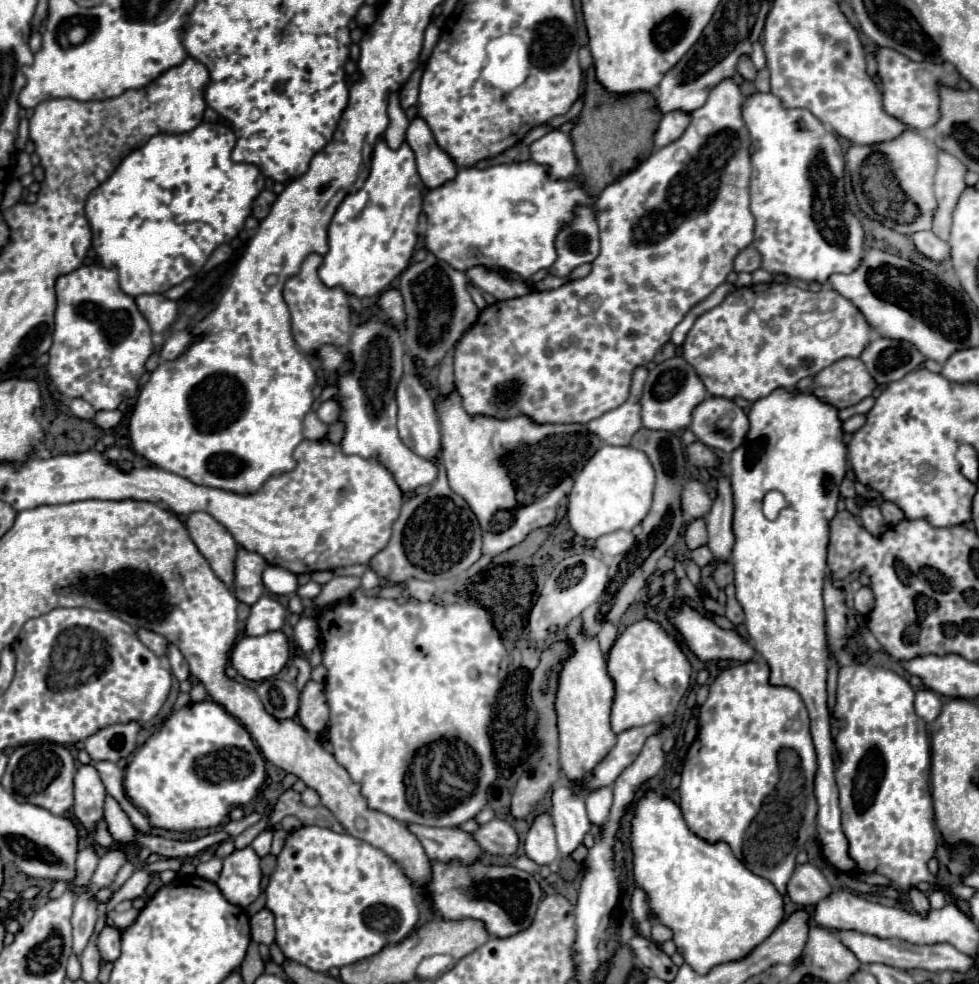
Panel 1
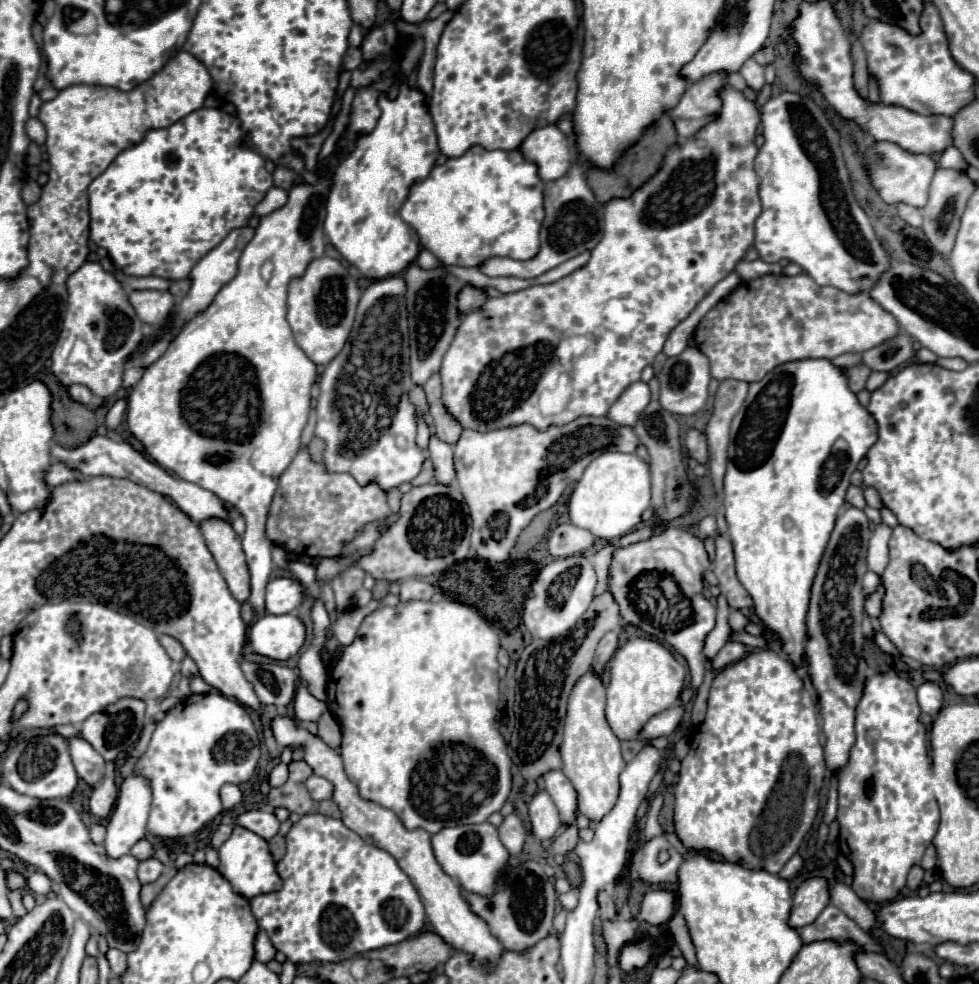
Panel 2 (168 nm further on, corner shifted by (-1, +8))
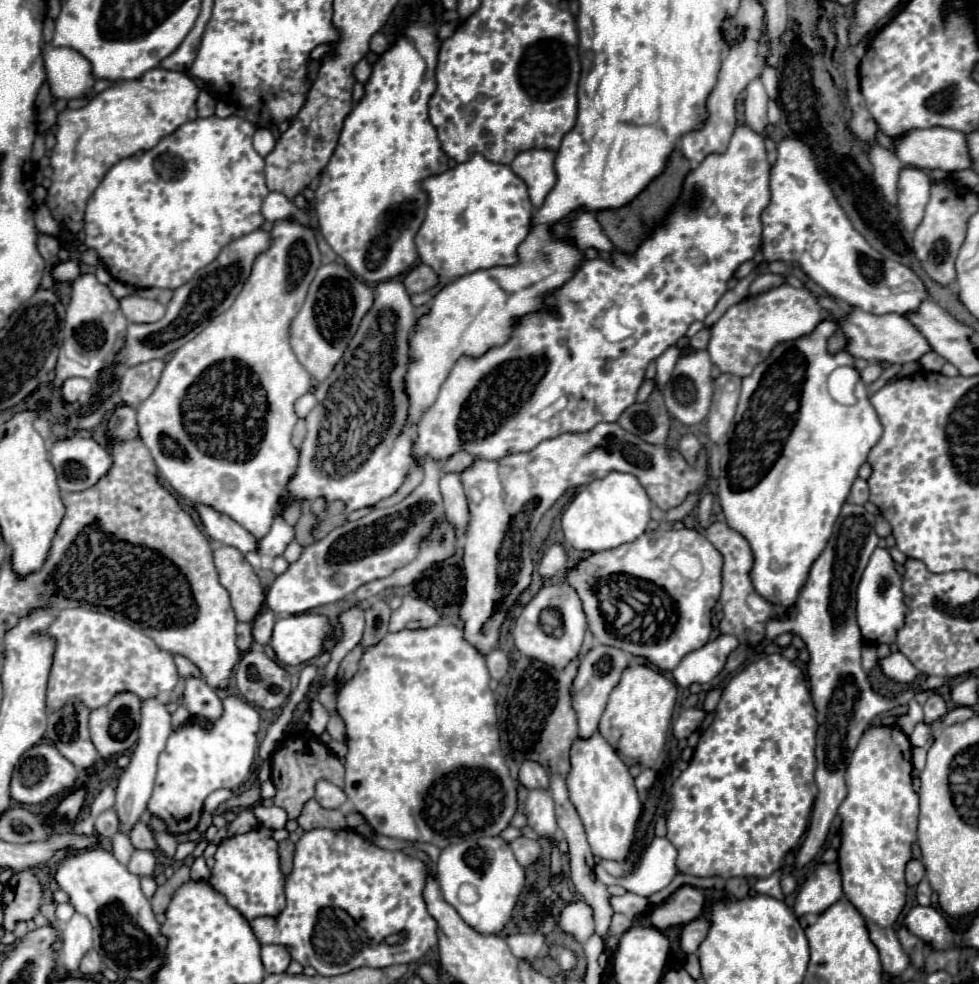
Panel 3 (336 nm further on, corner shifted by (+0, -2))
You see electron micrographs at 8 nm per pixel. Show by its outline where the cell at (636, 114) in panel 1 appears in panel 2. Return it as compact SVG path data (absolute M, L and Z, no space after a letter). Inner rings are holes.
M665 110L661 114L661 118L655 120L645 130L643 138L637 144L633 144L629 150L623 152L623 156L613 164L611 170L587 166L585 178L587 178L589 188L593 190L593 194L597 196L599 202L607 202L607 200L611 200L611 196L631 196L631 192L635 188L639 188L639 184L643 184L643 180L647 180L647 176L651 176L651 172L655 172L655 168L659 168L659 156L663 156L663 148L667 148L667 144L673 144L675 140L677 140L677 132L675 132L675 126L671 124L669 112Z

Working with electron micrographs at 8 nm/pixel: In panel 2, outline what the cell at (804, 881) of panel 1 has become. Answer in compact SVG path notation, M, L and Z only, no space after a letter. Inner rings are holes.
M837 882L831 890L831 904L855 920L863 930L869 932L875 926L871 924L871 908L853 892L851 886Z

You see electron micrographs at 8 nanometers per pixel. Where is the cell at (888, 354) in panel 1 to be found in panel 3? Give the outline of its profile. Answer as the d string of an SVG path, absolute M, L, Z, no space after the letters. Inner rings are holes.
M868 364L862 372L860 372L860 376L862 376L862 380L864 380L864 384L872 384L874 380L878 380L878 376L882 374L882 368L878 366L878 364Z

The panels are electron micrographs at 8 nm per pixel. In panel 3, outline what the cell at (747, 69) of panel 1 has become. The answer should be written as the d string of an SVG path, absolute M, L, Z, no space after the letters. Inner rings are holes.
M758 78L748 84L744 106L746 106L746 126L752 128L756 134L764 134L764 128L768 126L768 118L766 118L768 94Z

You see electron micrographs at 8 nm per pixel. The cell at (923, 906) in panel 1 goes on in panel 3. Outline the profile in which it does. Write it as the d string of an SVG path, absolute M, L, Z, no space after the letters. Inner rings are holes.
M912 858L908 864L906 864L906 882L908 886L916 886L924 876L924 864L918 860L918 858Z

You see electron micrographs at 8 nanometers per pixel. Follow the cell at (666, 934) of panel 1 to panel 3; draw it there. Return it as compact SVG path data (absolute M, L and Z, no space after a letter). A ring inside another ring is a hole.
M700 916L700 918L692 920L690 924L686 924L684 930L682 930L682 936L680 936L680 946L682 946L682 950L684 950L686 954L696 952L698 946L700 946L700 942L706 938L708 930L710 930L710 920L704 918L704 916Z

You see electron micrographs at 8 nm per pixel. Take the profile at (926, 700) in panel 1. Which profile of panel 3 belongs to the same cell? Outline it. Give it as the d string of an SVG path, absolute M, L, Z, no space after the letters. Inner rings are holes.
M930 696L928 702L924 704L924 716L926 716L924 722L926 722L926 724L932 724L934 720L942 718L946 712L948 712L946 700L944 700L942 696Z

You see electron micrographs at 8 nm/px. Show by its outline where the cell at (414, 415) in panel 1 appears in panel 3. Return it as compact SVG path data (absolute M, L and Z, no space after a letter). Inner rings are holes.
M444 474L440 480L440 490L444 496L446 518L454 526L456 536L462 536L468 528L470 510L468 510L468 500L466 500L460 476L458 474Z

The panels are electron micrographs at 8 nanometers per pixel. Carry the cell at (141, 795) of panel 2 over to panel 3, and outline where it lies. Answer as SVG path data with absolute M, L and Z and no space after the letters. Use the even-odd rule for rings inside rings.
M148 698L142 702L142 722L140 722L140 734L138 734L138 744L134 748L132 754L132 762L128 764L128 768L124 770L124 774L118 780L118 788L116 788L116 810L118 810L118 818L120 818L120 830L130 830L142 816L142 812L148 806L148 798L152 794L152 786L154 786L154 770L156 770L156 762L158 762L158 754L164 750L166 740L172 732L170 726L170 714L166 710L166 704L162 704L158 698Z

